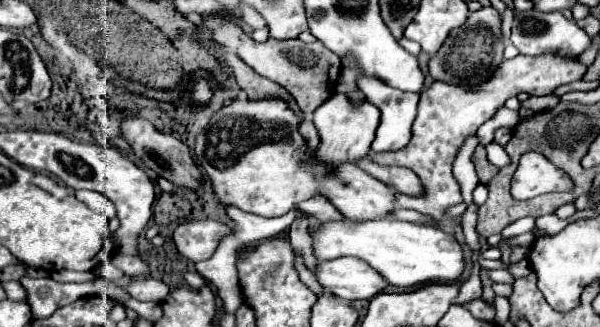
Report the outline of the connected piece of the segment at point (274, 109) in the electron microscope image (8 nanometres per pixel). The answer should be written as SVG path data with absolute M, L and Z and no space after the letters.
M236 99L228 107L220 109L216 113L216 119L212 119L196 139L198 163L210 177L212 187L224 205L232 205L262 217L278 217L294 209L296 203L306 201L316 193L320 193L328 197L334 203L334 207L350 221L368 221L368 219L380 219L392 215L392 211L396 209L396 191L384 185L382 181L374 179L366 171L362 171L358 165L346 163L340 167L324 169L324 165L316 167L314 157L306 161L302 159L306 151L306 141L298 133L298 117L288 109L284 99L248 101L246 105L248 109L244 107L244 101Z

